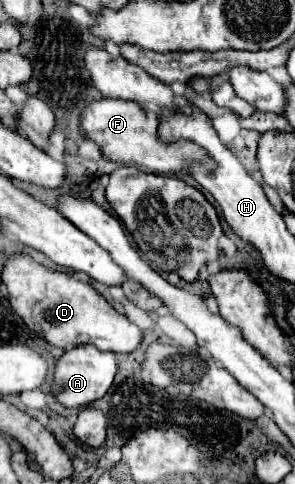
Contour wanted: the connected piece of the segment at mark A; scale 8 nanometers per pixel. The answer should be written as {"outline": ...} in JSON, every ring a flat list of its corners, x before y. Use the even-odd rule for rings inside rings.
{"outline":[[75,346,67,350,57,366,55,366,55,376,53,376,53,396,57,398,59,404,67,408,85,408,87,404,99,400,105,396,109,390,113,378,117,372,117,358,115,354,109,352,99,352,95,346]]}

